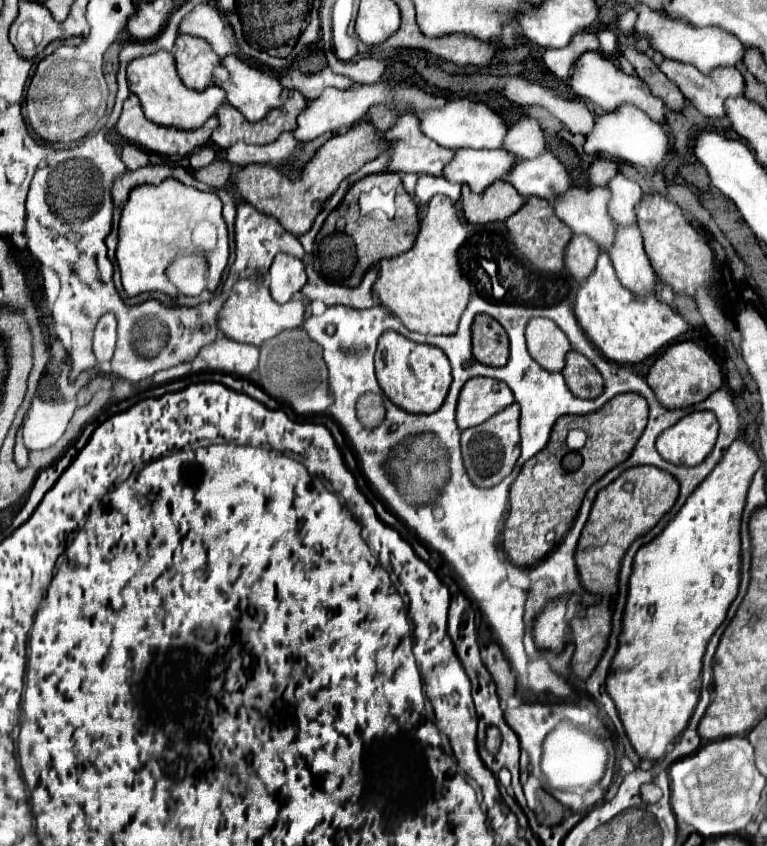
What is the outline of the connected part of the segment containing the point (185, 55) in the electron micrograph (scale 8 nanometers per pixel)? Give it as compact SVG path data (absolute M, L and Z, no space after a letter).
M179 35L175 43L175 63L179 77L185 81L191 89L203 89L211 85L213 69L219 65L217 53L211 51L209 43L199 37L191 35Z

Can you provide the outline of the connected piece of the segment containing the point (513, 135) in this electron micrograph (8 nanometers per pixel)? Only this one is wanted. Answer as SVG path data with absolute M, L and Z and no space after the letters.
M523 117L513 127L509 127L503 139L503 149L521 159L533 159L547 151L547 139L535 119Z

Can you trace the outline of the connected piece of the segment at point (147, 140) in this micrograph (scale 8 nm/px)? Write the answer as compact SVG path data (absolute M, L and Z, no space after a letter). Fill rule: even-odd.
M129 95L129 99L125 101L123 105L123 111L121 111L121 117L117 121L117 131L119 135L123 135L127 141L147 149L147 151L155 151L155 153L161 153L161 155L189 155L201 147L205 147L209 141L211 141L211 133L217 129L217 117L209 117L199 129L191 129L191 131L181 131L181 129L167 129L167 127L159 127L155 123L151 123L145 115L143 115L143 109L139 105L139 99L137 95Z

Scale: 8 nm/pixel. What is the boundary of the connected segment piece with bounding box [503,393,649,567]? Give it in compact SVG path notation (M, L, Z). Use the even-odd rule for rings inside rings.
M639 393L615 395L599 411L587 413L583 417L557 419L547 447L539 451L533 459L529 459L529 463L523 465L519 477L511 485L509 493L511 509L505 521L503 549L515 565L533 567L537 561L541 561L555 547L545 539L549 531L557 533L557 541L565 537L565 531L569 531L573 519L577 517L577 511L581 507L587 489L629 457L629 451L633 451L637 439L641 437L641 431L645 431L647 419L649 419L649 405L645 397L641 397ZM575 427L587 433L587 443L579 451L583 457L583 465L577 471L565 471L561 465L563 457L569 453L565 439L567 433Z

